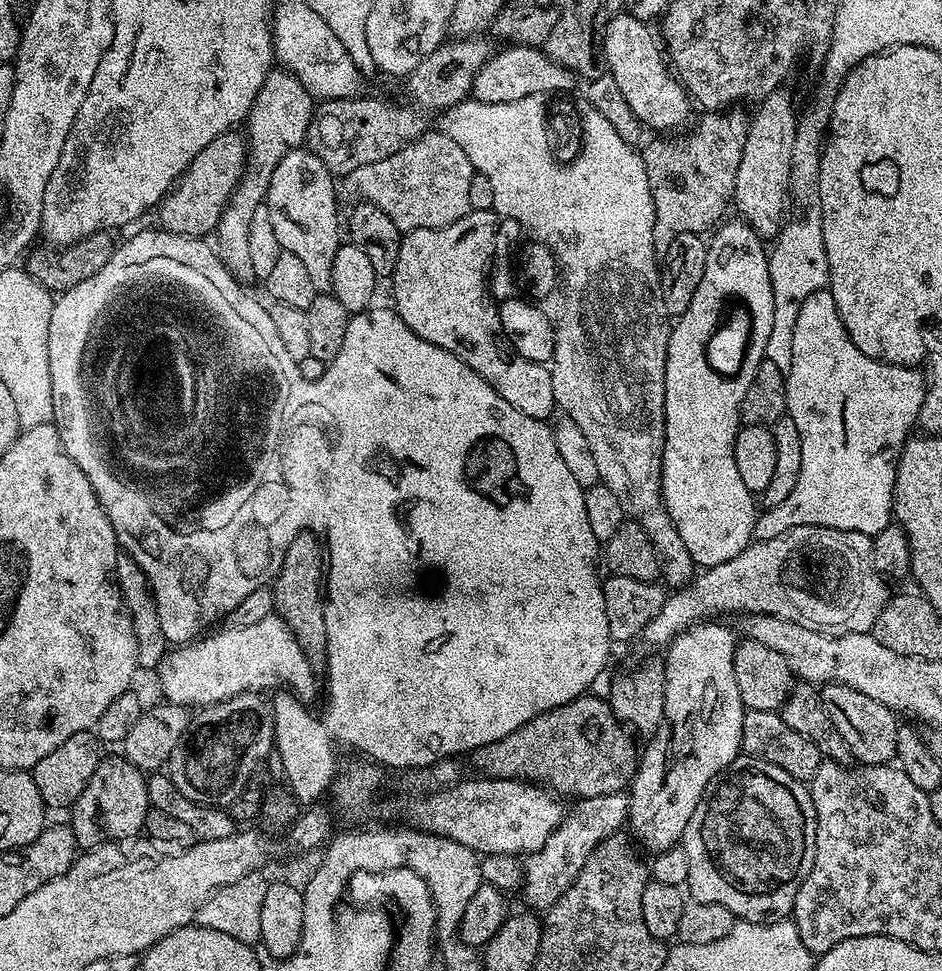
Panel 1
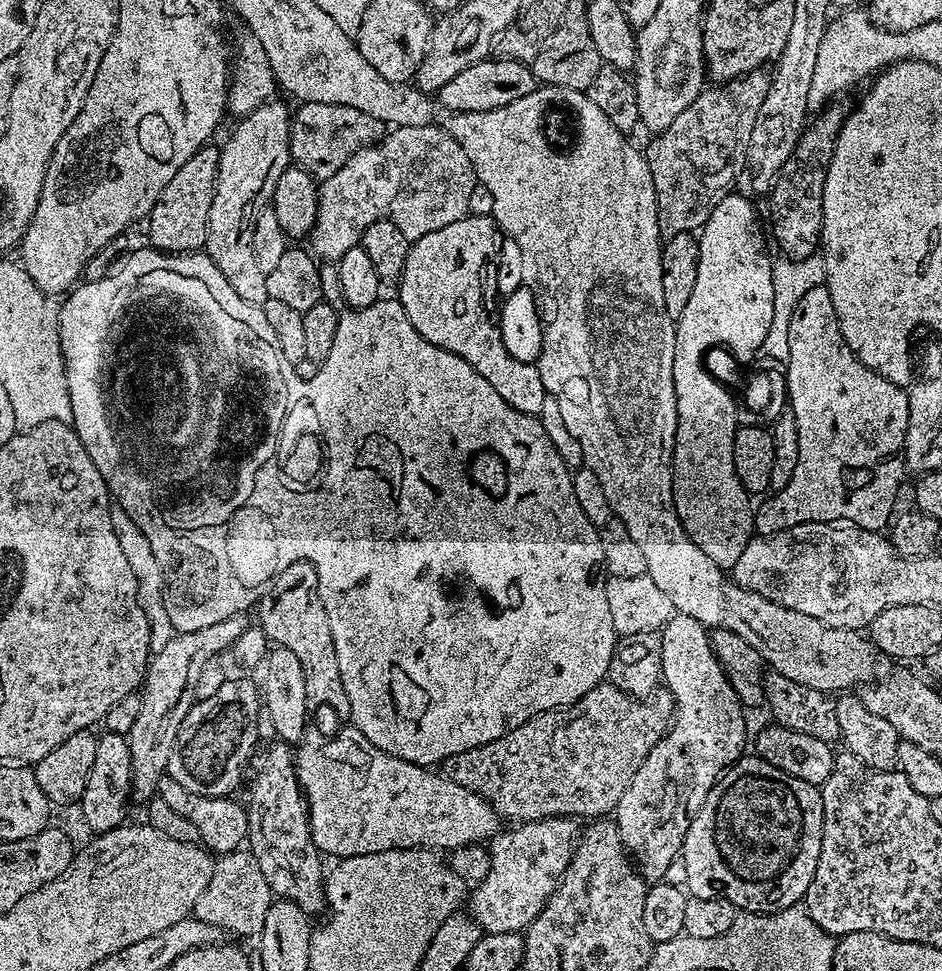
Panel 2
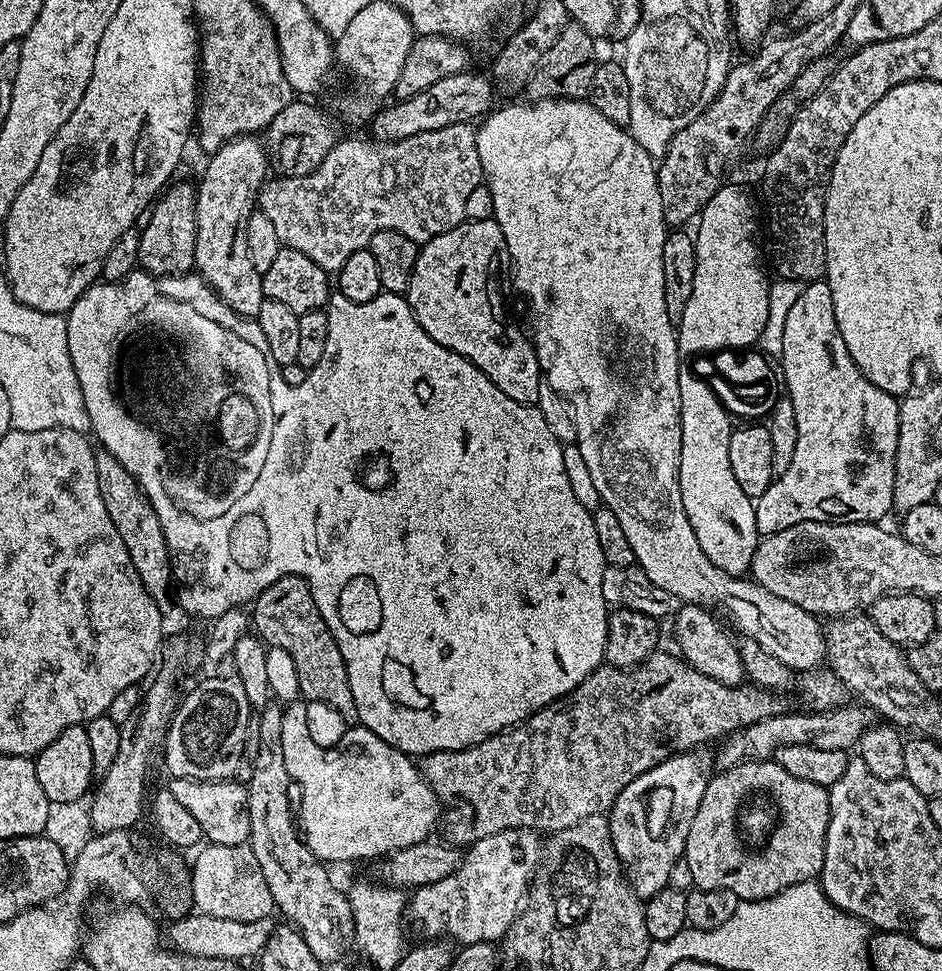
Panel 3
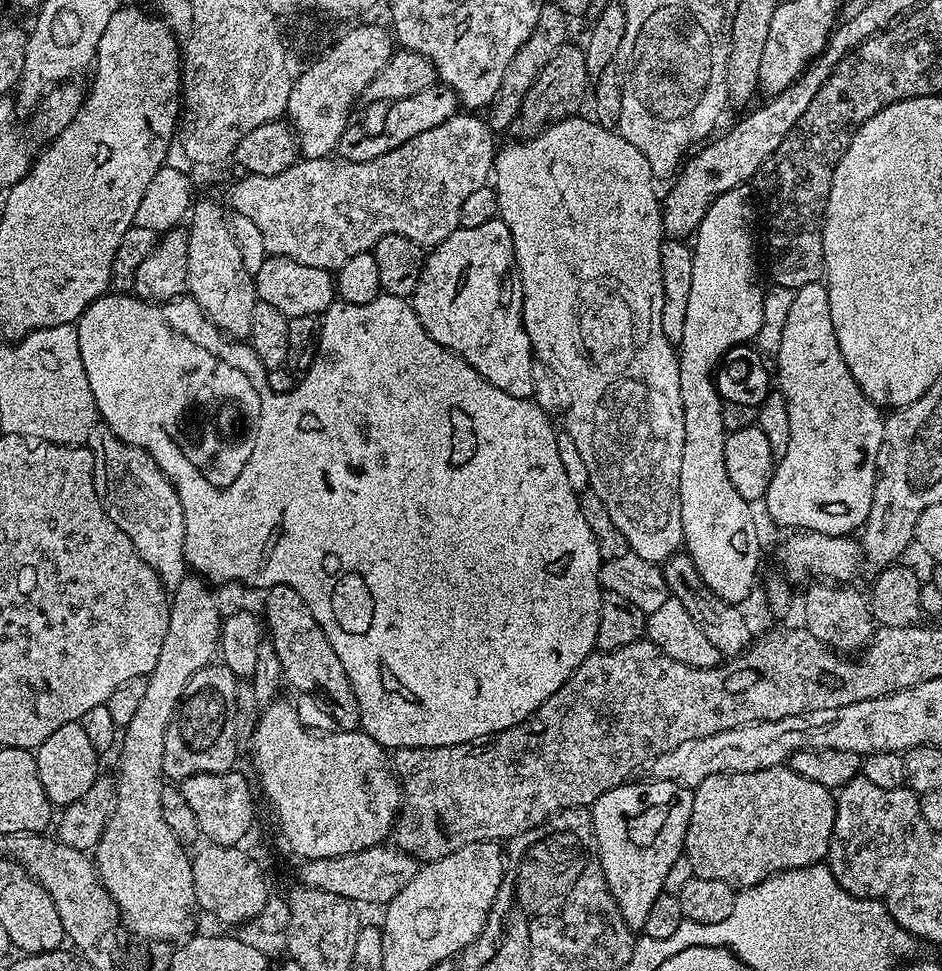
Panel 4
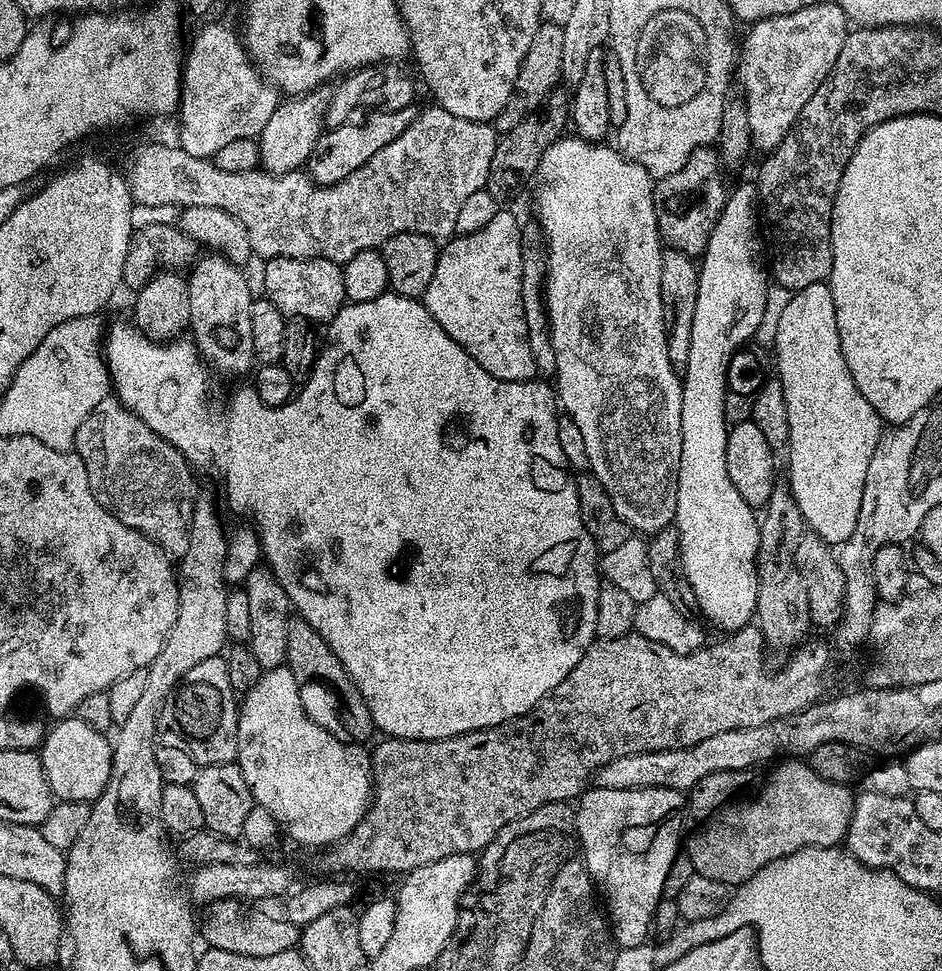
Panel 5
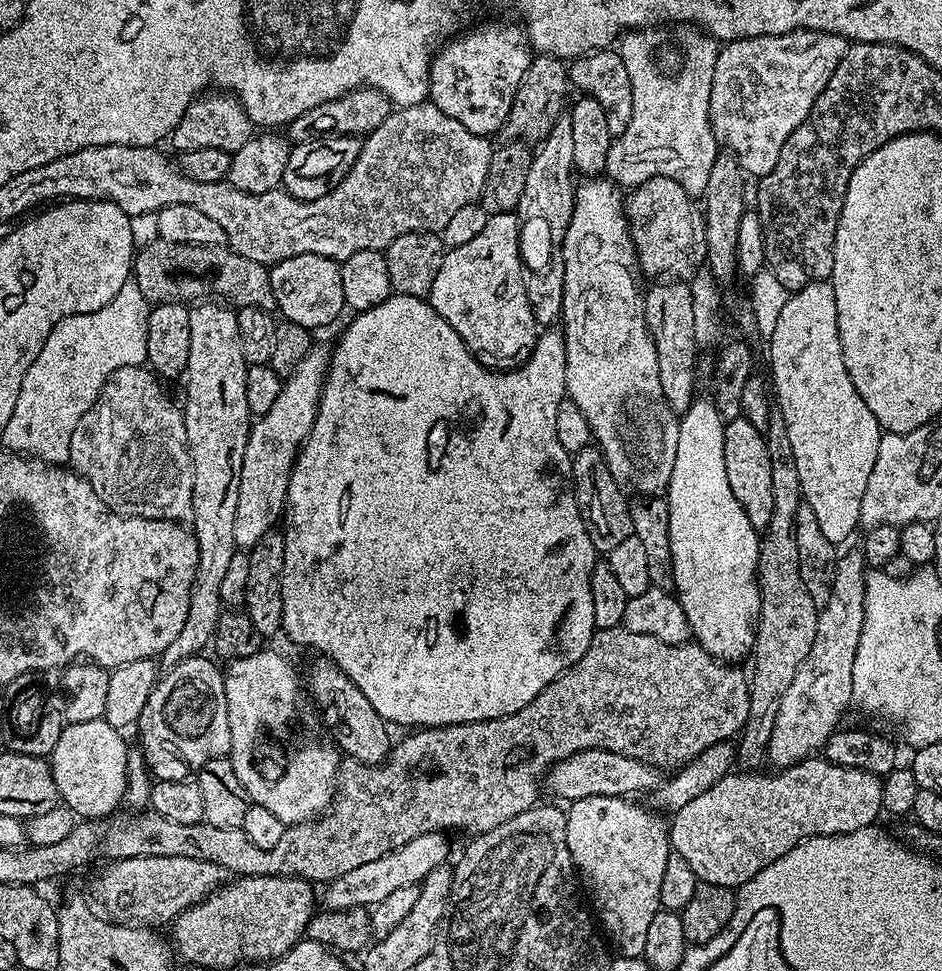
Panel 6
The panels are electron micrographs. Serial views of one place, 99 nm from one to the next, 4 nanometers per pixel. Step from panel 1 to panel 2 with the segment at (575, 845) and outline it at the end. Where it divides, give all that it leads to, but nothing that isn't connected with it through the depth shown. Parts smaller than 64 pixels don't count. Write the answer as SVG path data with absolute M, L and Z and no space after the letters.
M551 816L545 820L530 820L517 823L507 832L501 830L490 841L490 870L480 884L470 892L470 915L477 920L485 933L506 934L507 932L523 933L529 924L538 918L548 900L554 894L561 876L572 857L572 849L578 839L577 821L570 816Z

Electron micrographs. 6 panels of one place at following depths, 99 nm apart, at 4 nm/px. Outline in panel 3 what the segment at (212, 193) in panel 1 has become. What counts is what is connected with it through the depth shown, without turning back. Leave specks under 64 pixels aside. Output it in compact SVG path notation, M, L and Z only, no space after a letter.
M191 183L175 184L151 205L148 225L138 232L139 267L155 277L182 276L196 266L196 189Z

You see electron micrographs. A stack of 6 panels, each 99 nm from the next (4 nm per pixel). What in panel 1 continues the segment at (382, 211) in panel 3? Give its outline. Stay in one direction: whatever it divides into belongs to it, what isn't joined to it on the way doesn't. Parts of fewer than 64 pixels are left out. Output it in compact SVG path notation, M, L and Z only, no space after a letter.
M439 130L427 131L417 140L411 140L402 150L398 150L394 154L390 154L390 158L382 158L376 164L367 164L358 170L354 170L349 176L343 177L342 188L349 192L352 196L357 196L355 199L360 202L377 204L382 210L386 210L386 214L390 214L390 218L400 228L401 233L407 234L418 230L419 228L445 228L454 222L458 222L467 212L472 211L470 206L470 182L474 175L474 169L470 158L466 154L466 150L462 150L462 146L458 146L458 142L454 142L454 138L450 138L445 132Z

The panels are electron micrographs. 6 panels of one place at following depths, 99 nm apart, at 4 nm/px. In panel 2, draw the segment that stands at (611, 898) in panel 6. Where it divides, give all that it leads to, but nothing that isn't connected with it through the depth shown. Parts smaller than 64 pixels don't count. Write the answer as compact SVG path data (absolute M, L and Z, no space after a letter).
M669 622L659 631L662 638L662 684L672 697L672 722L654 750L646 754L642 766L638 766L638 774L634 774L630 786L626 786L626 794L622 794L614 813L614 823L624 847L634 857L640 875L648 882L663 881L670 862L683 853L690 822L698 814L702 802L706 802L706 794L710 794L718 777L745 755L744 739L748 736L748 728L744 725L745 709L714 654L709 633L704 630L676 632L674 625Z

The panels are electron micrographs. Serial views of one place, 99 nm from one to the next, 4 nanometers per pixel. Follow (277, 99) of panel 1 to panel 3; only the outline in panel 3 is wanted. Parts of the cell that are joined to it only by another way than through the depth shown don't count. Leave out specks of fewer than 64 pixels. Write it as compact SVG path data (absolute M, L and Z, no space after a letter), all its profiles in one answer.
M255 135L239 136L211 153L207 160L200 184L195 185L195 271L231 310L255 318L266 297L260 281L262 273L254 270L254 262L250 262L246 230L248 217L257 211L260 189L270 176L268 149Z

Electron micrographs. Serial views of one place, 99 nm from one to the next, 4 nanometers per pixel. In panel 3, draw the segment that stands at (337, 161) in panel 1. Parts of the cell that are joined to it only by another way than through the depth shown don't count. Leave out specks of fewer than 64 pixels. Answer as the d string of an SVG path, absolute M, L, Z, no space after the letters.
M293 98L286 110L277 114L262 133L262 143L268 149L271 167L275 171L277 168L280 176L305 176L318 170L326 154L330 154L332 147L342 138L337 117L308 103L312 102L304 98Z

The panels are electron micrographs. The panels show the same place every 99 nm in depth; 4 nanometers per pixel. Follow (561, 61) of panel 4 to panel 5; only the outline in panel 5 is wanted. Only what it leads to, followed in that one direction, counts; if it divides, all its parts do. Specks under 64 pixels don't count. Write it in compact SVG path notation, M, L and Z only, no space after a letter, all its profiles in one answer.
M557 90L548 95L539 110L529 111L514 130L503 133L497 139L494 158L490 162L487 191L498 202L504 202L507 196L516 192L523 176L531 177L536 167L542 162L542 154L546 154L548 147L555 140L561 139L560 128L567 129L570 124L570 96L567 91Z

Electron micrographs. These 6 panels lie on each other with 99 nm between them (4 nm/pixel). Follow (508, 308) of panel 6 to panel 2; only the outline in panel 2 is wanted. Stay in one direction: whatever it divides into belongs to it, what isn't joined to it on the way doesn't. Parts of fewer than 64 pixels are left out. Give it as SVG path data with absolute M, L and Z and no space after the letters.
M469 214L458 222L450 222L450 226L442 226L442 230L434 230L411 241L398 285L398 299L406 310L406 318L410 318L414 330L418 330L426 342L434 342L434 346L442 346L442 350L450 350L450 354L458 354L458 358L470 362L470 366L478 370L480 379L488 383L489 388L498 390L514 410L539 417L546 395L540 369L535 363L527 364L514 358L506 350L500 333L498 296L496 298L496 236L498 225L492 216Z

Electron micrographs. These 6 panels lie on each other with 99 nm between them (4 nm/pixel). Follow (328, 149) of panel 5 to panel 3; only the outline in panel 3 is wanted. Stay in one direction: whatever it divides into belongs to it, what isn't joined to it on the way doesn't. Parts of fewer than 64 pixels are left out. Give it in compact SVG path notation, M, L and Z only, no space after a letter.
M465 70L458 74L450 74L450 78L441 78L439 82L434 82L434 86L422 90L422 94L414 94L414 98L409 100L385 103L372 118L371 139L382 144L392 144L414 134L442 130L442 126L458 126L479 121L493 107L494 84L487 75L479 76L472 71Z

